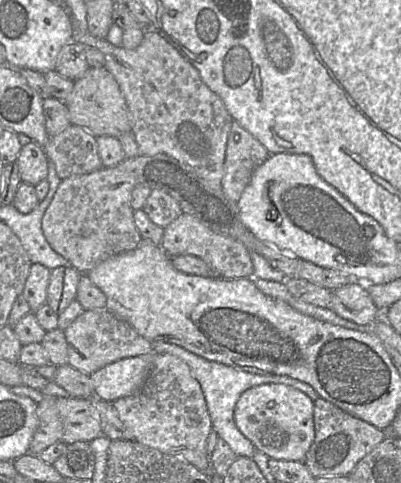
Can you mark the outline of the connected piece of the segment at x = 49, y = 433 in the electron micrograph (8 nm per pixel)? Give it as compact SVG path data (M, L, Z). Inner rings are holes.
M43 396L37 404L38 427L32 437L29 453L39 455L50 445L61 441L63 424L57 408L56 396Z

